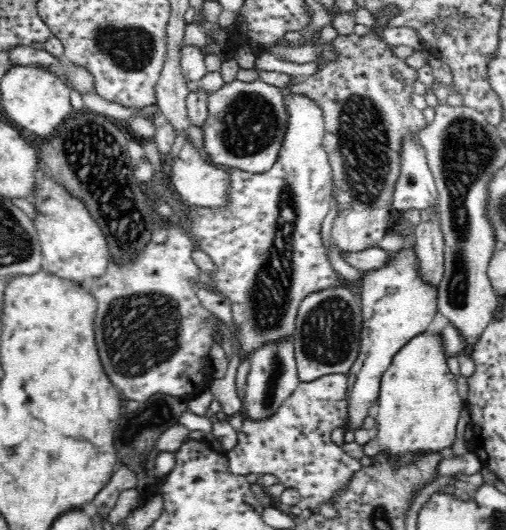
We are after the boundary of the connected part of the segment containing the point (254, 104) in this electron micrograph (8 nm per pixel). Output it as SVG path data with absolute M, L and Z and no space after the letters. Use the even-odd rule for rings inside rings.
M258 78L251 82L234 79L212 92L209 95L207 120L203 122L202 126L203 149L201 152L204 158L217 167L239 169L249 172L253 176L267 172L277 160L277 152L281 148L287 128L288 111L284 98L279 87L267 84Z

